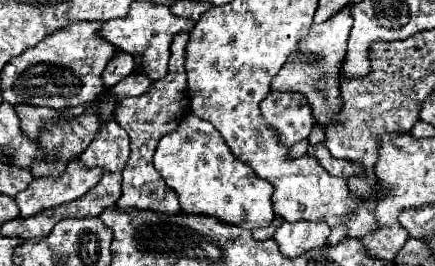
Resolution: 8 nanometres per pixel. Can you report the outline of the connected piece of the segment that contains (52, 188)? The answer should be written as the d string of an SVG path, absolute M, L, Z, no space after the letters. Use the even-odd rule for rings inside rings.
M80 159L68 161L64 173L58 179L40 177L34 179L26 191L16 195L20 217L32 217L44 209L70 203L88 193L102 179L102 167L84 167Z

